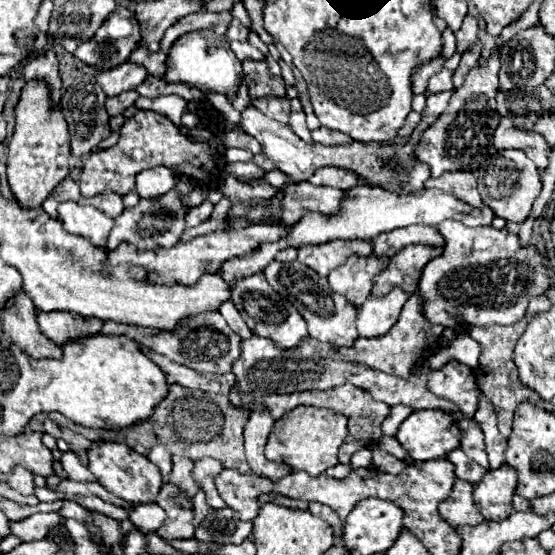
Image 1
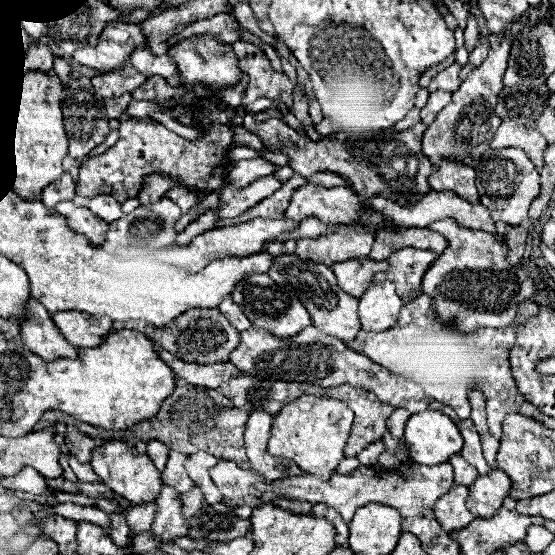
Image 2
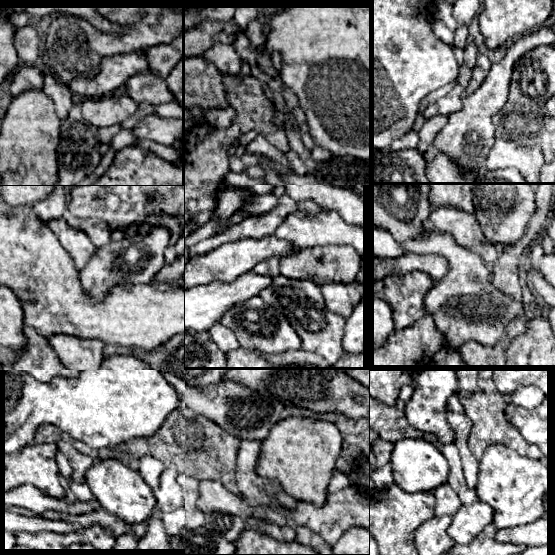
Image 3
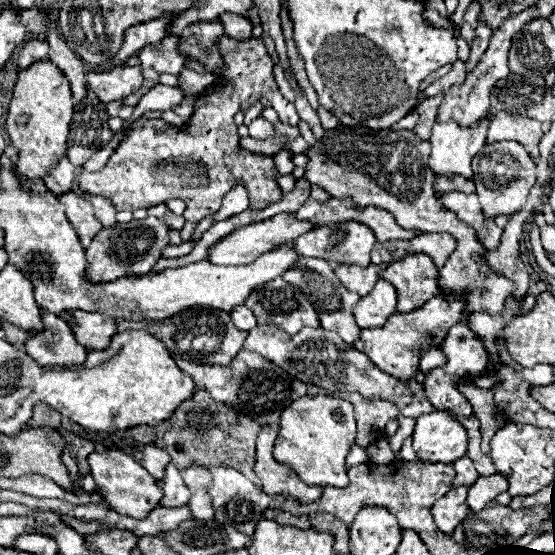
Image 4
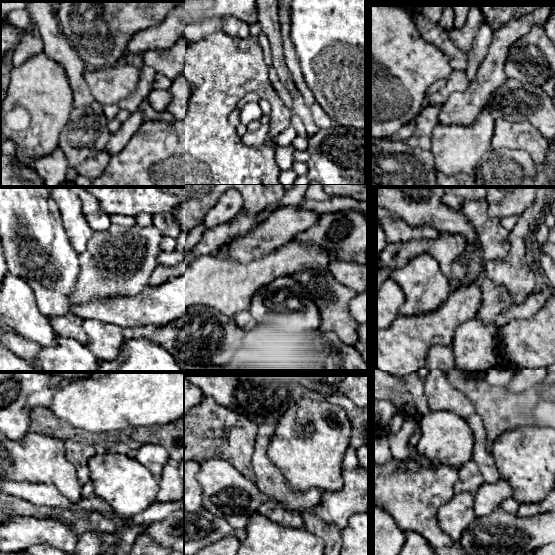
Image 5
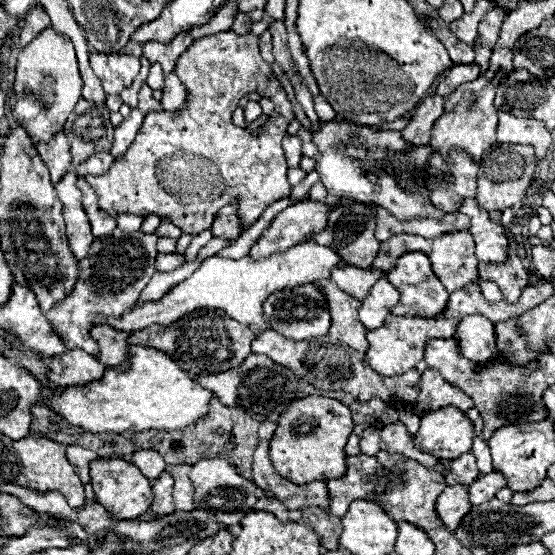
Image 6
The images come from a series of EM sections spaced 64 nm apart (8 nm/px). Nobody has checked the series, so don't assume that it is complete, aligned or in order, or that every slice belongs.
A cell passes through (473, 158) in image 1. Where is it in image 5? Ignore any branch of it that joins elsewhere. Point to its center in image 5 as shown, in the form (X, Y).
(461, 109)

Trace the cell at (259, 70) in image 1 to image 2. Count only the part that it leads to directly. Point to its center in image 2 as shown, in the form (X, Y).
(265, 83)

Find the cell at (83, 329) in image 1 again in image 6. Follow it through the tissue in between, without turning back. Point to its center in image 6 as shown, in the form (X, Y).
(114, 345)

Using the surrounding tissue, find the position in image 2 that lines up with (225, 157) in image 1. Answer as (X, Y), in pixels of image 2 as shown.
(224, 156)

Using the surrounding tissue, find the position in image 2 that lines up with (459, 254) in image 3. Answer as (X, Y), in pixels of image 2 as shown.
(463, 233)

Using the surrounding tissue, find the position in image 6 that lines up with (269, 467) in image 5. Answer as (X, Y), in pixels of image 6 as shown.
(267, 462)

